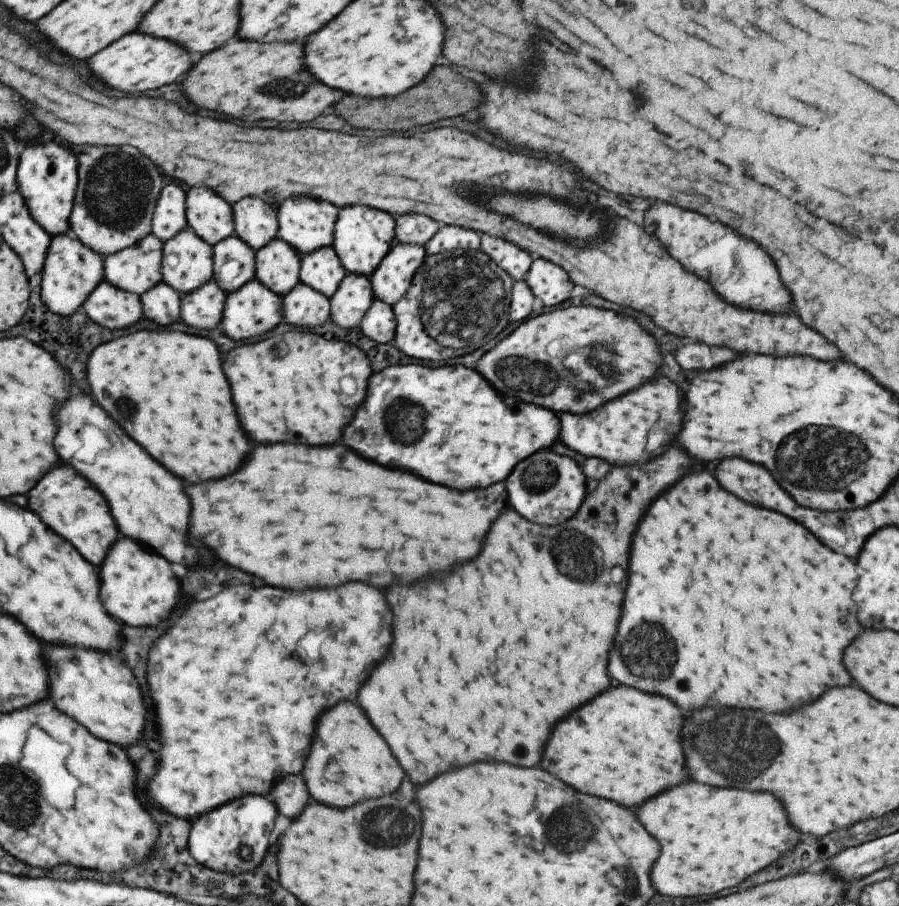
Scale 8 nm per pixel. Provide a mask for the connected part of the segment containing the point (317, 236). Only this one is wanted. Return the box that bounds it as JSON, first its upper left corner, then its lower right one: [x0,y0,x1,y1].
[277,198,338,256]

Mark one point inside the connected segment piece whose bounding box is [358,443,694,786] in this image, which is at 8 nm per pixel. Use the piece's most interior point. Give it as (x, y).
(443, 698)

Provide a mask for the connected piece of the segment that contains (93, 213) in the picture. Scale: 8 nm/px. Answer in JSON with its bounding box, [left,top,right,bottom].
[69,146,164,257]

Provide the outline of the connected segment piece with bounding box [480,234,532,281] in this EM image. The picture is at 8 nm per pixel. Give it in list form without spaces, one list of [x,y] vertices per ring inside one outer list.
[[[482,234],[482,252],[486,252],[489,258],[496,261],[500,268],[510,274],[514,281],[524,280],[530,270],[532,258],[528,252],[520,250],[516,244],[510,244],[500,238],[492,238],[488,234]]]

